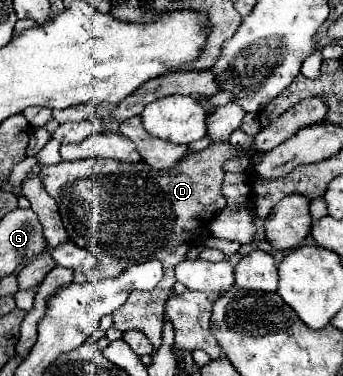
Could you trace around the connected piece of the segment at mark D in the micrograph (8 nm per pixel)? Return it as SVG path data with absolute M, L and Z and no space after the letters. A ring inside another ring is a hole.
M305 98L289 108L281 118L263 128L253 138L249 150L231 146L229 142L215 142L201 152L189 152L177 166L163 172L155 172L145 162L131 164L105 158L59 162L41 170L43 184L59 206L69 240L81 248L87 248L99 260L99 266L93 272L93 280L117 278L121 270L127 270L127 266L139 264L143 260L157 258L163 262L165 276L157 288L133 291L125 306L113 312L113 328L123 332L129 328L141 330L147 334L155 350L161 346L165 322L163 304L167 302L169 294L173 294L173 284L177 282L173 268L177 262L185 260L187 252L193 248L195 242L189 240L191 234L195 234L197 228L203 230L209 226L209 222L227 206L221 192L225 176L223 164L231 158L241 158L251 152L269 152L291 138L297 130L323 122L325 114L327 106L321 98ZM81 178L93 178L93 182L77 182Z

